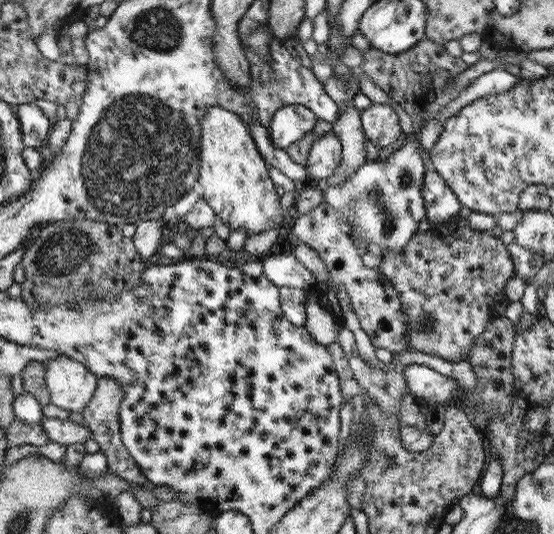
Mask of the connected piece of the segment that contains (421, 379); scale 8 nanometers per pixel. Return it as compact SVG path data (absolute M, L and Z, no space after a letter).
M410 364L404 369L410 394L422 398L426 403L446 403L454 401L463 390L454 377L439 374L424 364Z

